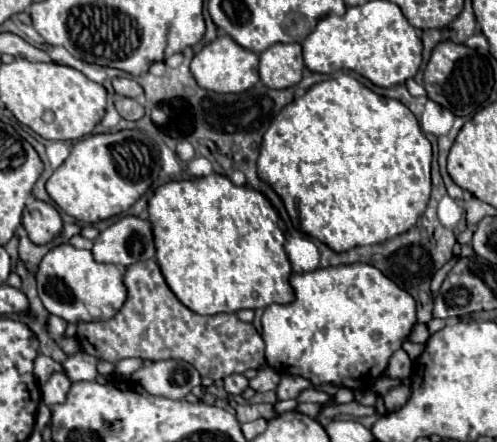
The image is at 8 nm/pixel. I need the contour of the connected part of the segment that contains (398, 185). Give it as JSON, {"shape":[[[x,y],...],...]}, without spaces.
{"shape":[[[339,74],[337,78],[331,80],[323,80],[315,86],[311,86],[301,98],[293,100],[291,104],[287,104],[273,120],[273,124],[269,126],[269,130],[263,136],[263,144],[261,144],[261,152],[259,152],[259,160],[257,160],[257,168],[259,168],[259,178],[265,180],[267,184],[271,184],[271,188],[283,198],[285,208],[291,216],[291,222],[297,230],[325,242],[331,250],[335,252],[345,252],[353,246],[361,246],[361,244],[377,244],[377,242],[385,242],[397,234],[407,232],[411,226],[417,224],[419,216],[425,212],[427,202],[429,202],[429,194],[431,194],[431,160],[433,160],[433,150],[431,150],[431,142],[425,138],[425,134],[421,132],[421,126],[415,118],[415,114],[401,104],[399,100],[393,98],[385,98],[375,94],[371,88],[367,88],[365,84],[361,84],[357,78],[353,78],[351,74]]]}

